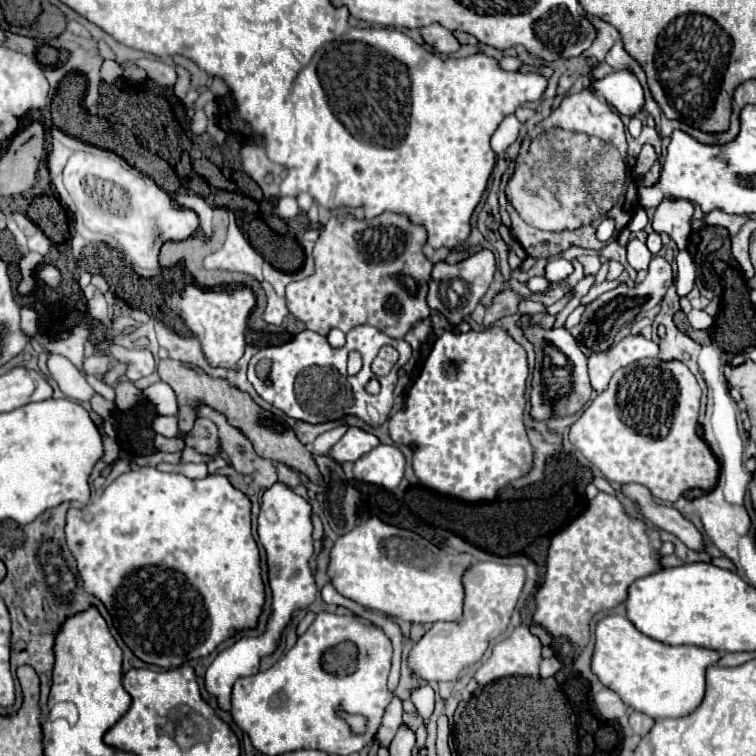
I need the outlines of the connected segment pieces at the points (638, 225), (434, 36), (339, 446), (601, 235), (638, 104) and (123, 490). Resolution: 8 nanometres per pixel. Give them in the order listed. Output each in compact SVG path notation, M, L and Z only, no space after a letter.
M638 208L638 210L634 212L634 216L632 216L632 219L628 223L627 227L631 232L638 232L644 229L648 221L649 219L644 209Z
M430 24L430 26L422 28L420 32L422 32L424 42L434 46L442 54L454 54L456 50L460 50L460 42L456 40L456 36L440 24Z
M352 426L352 428L348 428L348 432L332 446L330 454L332 454L338 462L356 462L362 454L370 452L370 450L376 448L378 444L380 444L380 440L378 440L374 434L370 434L370 432L366 432L366 430L358 428L358 426Z
M604 218L600 222L600 226L598 226L598 240L606 242L610 238L614 238L614 220L612 218Z
M612 72L598 80L594 90L624 116L636 116L644 108L644 90L630 72Z
M120 460L118 465L113 465L109 474L108 485L104 488L102 496L92 502L90 506L82 508L70 508L66 514L66 542L70 552L77 560L78 572L84 582L84 590L88 594L94 594L110 612L114 626L118 628L122 640L126 646L134 652L136 658L140 658L146 664L162 666L162 668L178 668L188 660L194 660L198 656L208 656L216 650L218 644L232 638L236 632L252 630L258 626L258 618L264 608L264 582L262 582L262 568L260 568L260 552L256 546L256 540L250 530L250 500L246 494L242 494L238 488L230 484L230 480L222 474L208 474L202 480L190 480L182 474L166 474L158 472L152 466L144 466L142 470L132 470L128 460Z

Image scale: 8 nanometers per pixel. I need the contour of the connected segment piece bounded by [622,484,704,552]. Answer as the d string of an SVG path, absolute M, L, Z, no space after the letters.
M626 484L622 488L622 492L626 496L630 496L632 500L636 500L640 512L650 520L654 522L658 528L678 536L690 550L694 552L704 552L704 538L702 534L696 530L696 526L682 514L678 512L674 506L662 506L662 504L656 504L652 500L652 494L646 486L642 484Z

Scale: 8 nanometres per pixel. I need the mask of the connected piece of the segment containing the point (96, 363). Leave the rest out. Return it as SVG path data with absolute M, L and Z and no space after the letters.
M92 354L84 360L84 370L86 374L100 374L100 372L106 372L108 370L108 364L114 362L114 358L110 354Z

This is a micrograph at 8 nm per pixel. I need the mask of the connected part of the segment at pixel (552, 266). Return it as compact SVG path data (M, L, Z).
M554 258L554 260L550 260L548 266L546 266L546 278L548 278L550 282L562 282L562 280L566 280L572 272L574 272L574 266L572 266L572 262L568 262L566 258Z

